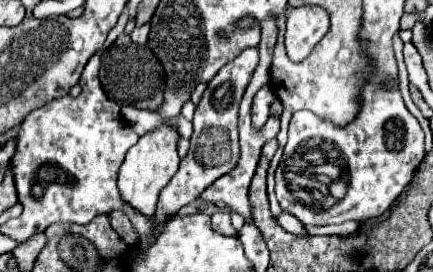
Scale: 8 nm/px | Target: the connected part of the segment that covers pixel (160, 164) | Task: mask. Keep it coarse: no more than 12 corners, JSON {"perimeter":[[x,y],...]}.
{"perimeter":[[176,129],[140,137],[120,167],[122,201],[154,215],[178,171]]}

